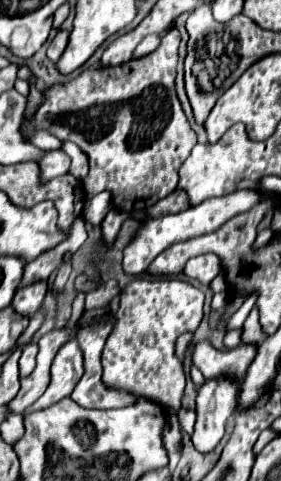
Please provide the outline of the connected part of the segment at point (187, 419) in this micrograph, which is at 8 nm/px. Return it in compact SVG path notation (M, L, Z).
M180 408L180 410L178 410L178 420L180 420L180 426L182 426L188 434L192 434L192 430L194 430L194 420L196 420L194 410Z

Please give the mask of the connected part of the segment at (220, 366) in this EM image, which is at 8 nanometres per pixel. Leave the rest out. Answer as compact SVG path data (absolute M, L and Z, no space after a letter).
M198 340L192 346L192 362L202 370L206 380L212 380L224 374L236 374L236 378L240 380L254 356L256 356L256 346L252 344L240 346L230 352L220 352L212 348L208 340Z

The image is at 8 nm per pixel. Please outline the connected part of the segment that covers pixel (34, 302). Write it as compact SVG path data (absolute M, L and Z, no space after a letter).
M48 280L44 282L32 282L28 286L22 286L16 290L12 306L18 314L24 316L32 316L44 302L44 296L48 292Z

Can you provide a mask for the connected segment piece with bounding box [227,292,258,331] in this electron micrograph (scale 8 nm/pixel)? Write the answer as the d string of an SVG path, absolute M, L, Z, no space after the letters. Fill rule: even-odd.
M257 292L252 293L245 300L242 306L232 315L227 325L227 331L233 330L233 329L239 329L243 326L246 318L248 317L250 311L255 305L257 296L258 296Z

